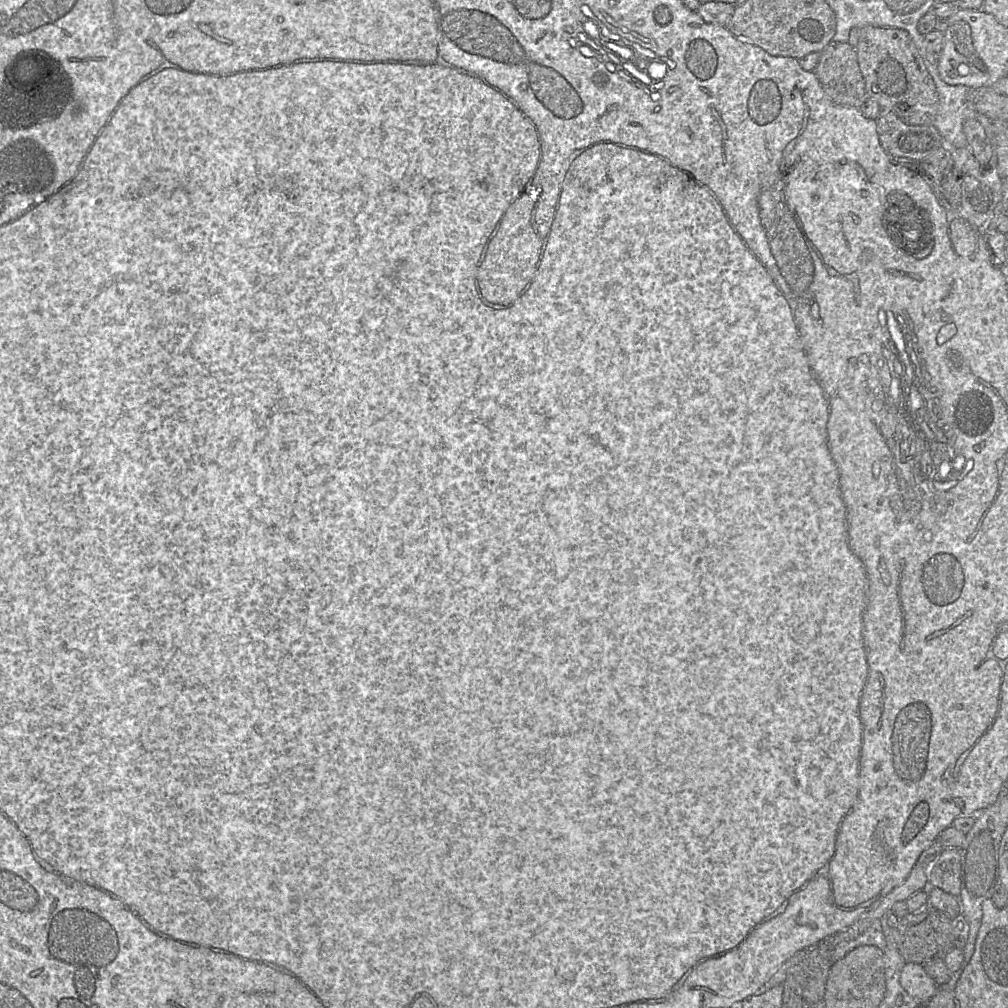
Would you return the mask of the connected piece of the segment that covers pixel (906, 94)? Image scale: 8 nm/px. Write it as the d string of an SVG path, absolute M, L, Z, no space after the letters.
M861 27L855 51L859 69L865 82L866 97L876 101L880 110L890 110L906 124L933 125L939 110L939 94L922 57L906 31L898 28Z

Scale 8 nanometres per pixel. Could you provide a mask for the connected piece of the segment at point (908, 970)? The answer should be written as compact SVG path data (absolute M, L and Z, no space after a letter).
M905 963L899 978L903 989L913 998L926 1004L936 993L938 986L925 972L924 966Z

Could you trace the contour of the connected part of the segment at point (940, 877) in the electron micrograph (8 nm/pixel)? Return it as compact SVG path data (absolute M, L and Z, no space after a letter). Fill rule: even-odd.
M959 848L944 849L929 874L929 883L959 897L961 893L961 855Z

